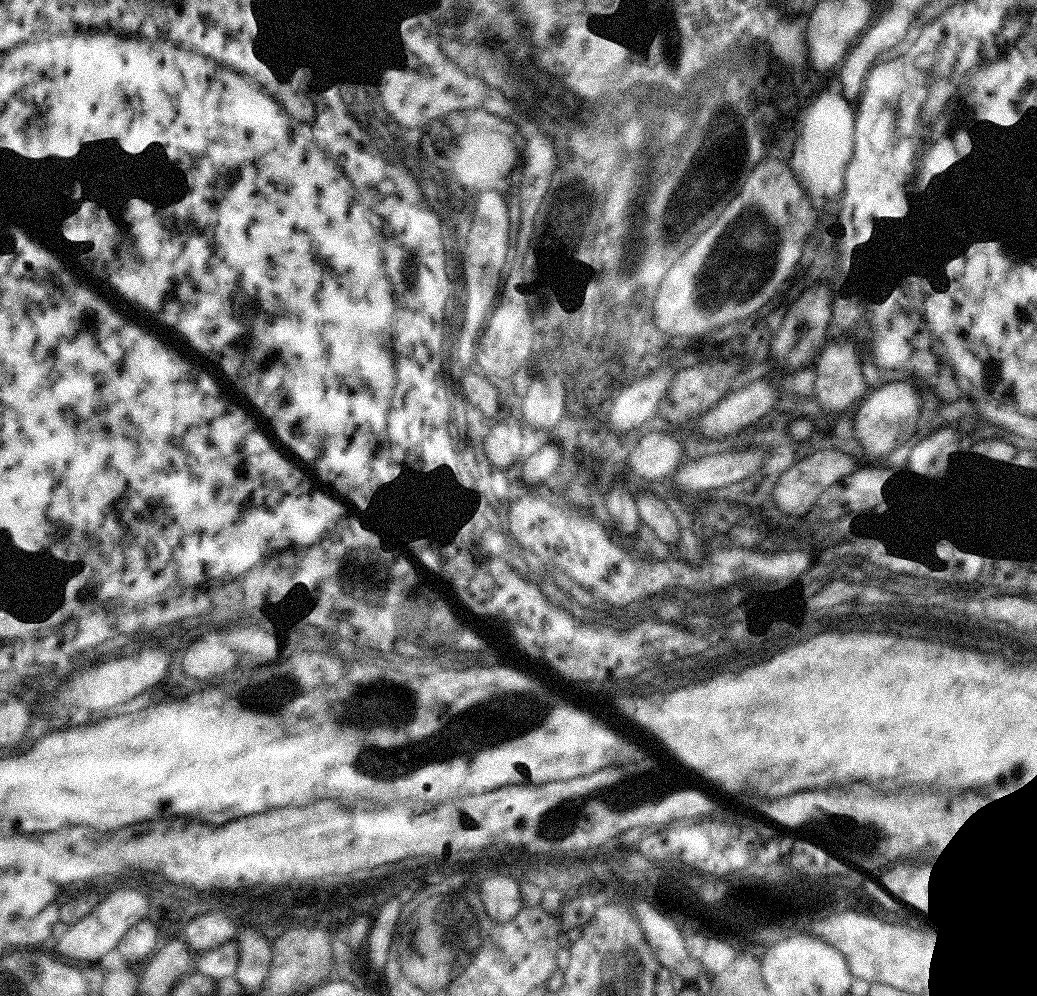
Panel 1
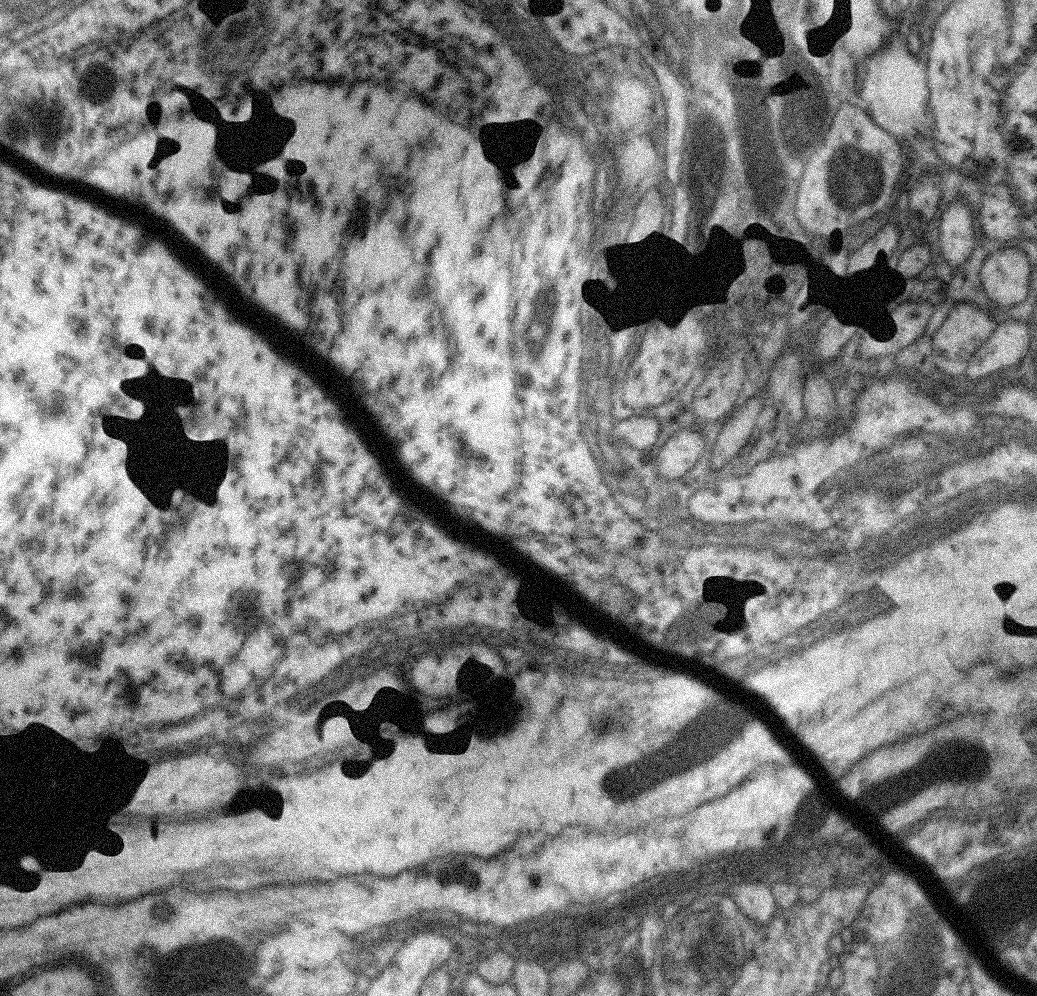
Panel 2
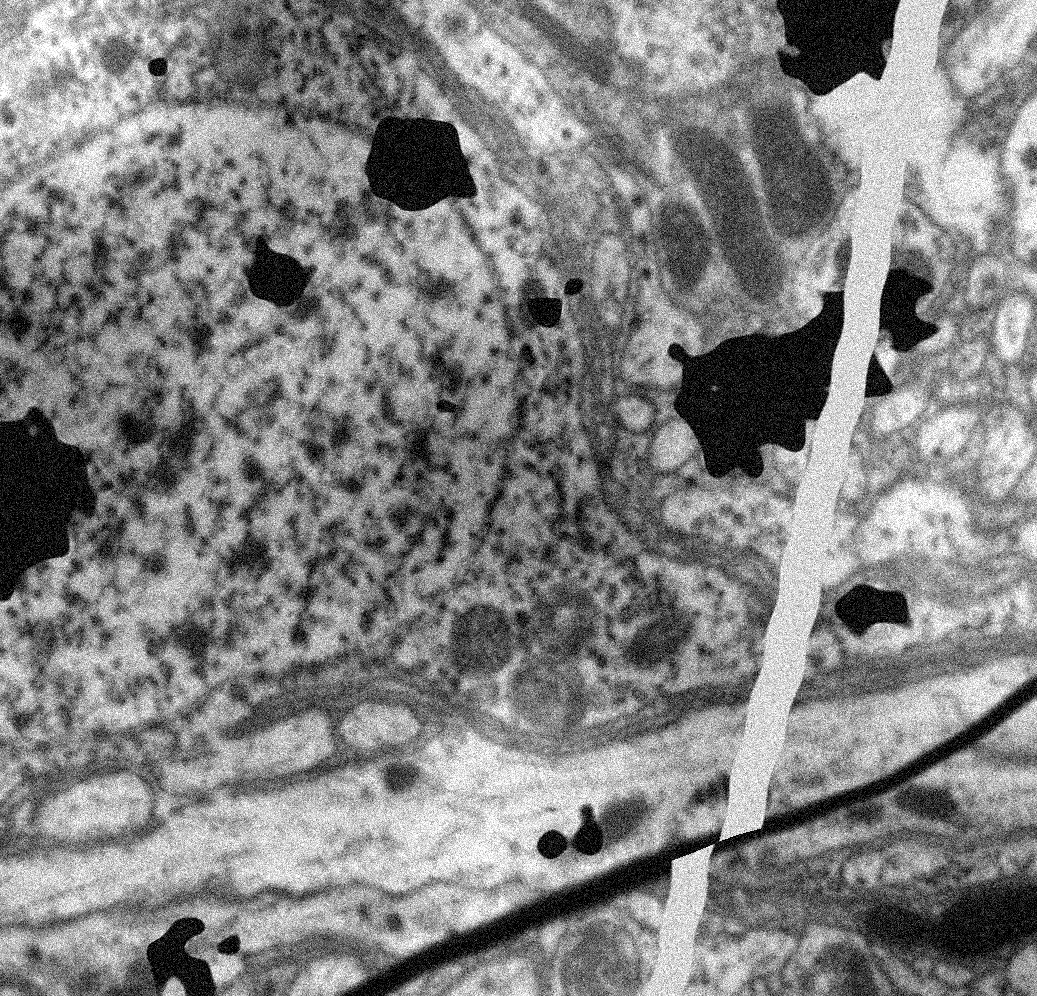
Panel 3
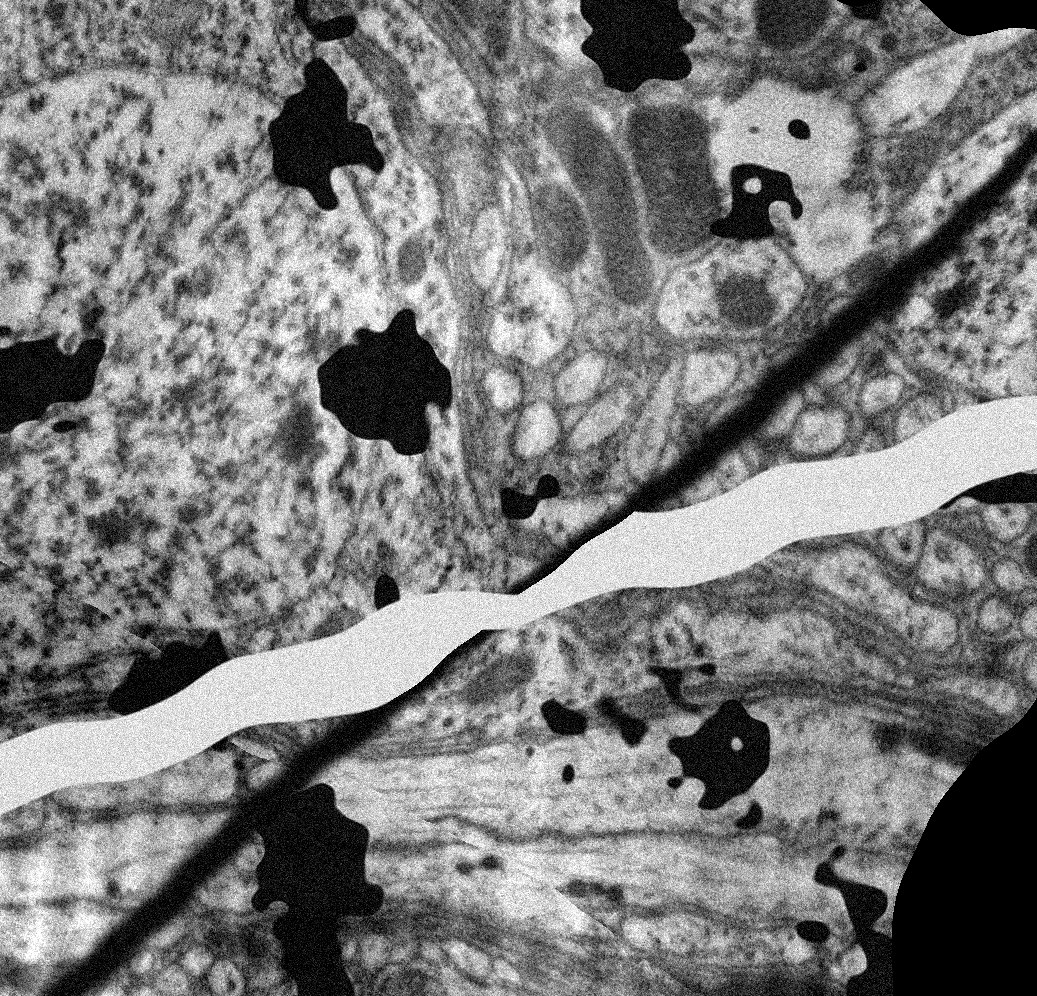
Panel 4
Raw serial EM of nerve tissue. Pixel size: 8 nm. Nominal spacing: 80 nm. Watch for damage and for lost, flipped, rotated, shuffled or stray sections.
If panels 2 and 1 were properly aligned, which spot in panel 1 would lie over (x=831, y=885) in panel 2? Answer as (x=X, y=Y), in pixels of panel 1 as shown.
(x=568, y=887)

